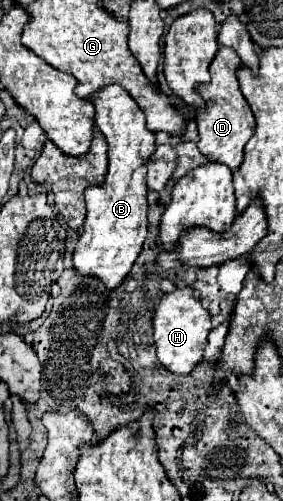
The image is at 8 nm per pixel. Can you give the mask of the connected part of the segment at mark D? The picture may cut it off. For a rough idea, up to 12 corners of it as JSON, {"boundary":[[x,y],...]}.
{"boundary":[[221,47],[197,85],[205,109],[197,147],[231,171],[255,131],[237,81],[241,59]]}

